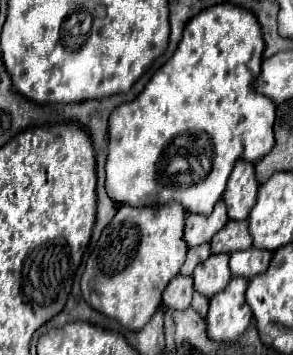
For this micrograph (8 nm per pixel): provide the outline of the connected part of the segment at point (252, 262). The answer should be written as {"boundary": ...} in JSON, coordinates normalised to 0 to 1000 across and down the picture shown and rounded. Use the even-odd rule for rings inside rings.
{"boundary":[[[846,699],[846,704],[826,704],[826,710],[785,715],[785,761],[792,761],[792,777],[860,783],[860,777],[908,766],[922,732],[928,732],[928,710]]]}

